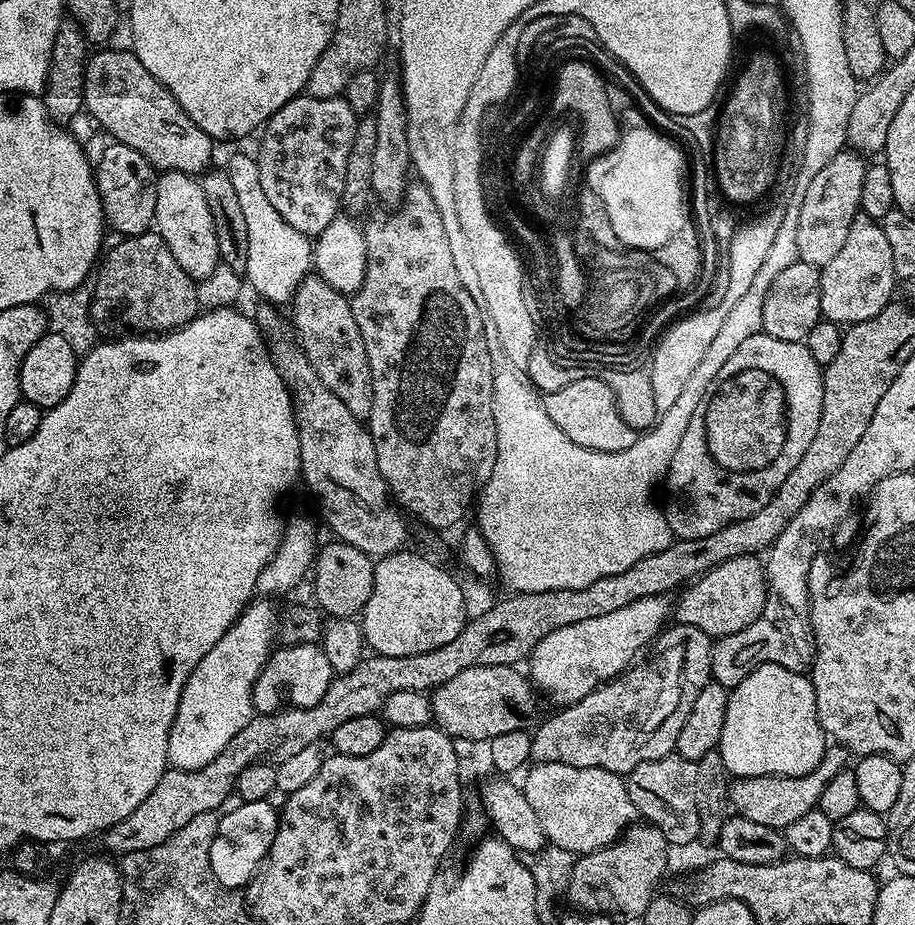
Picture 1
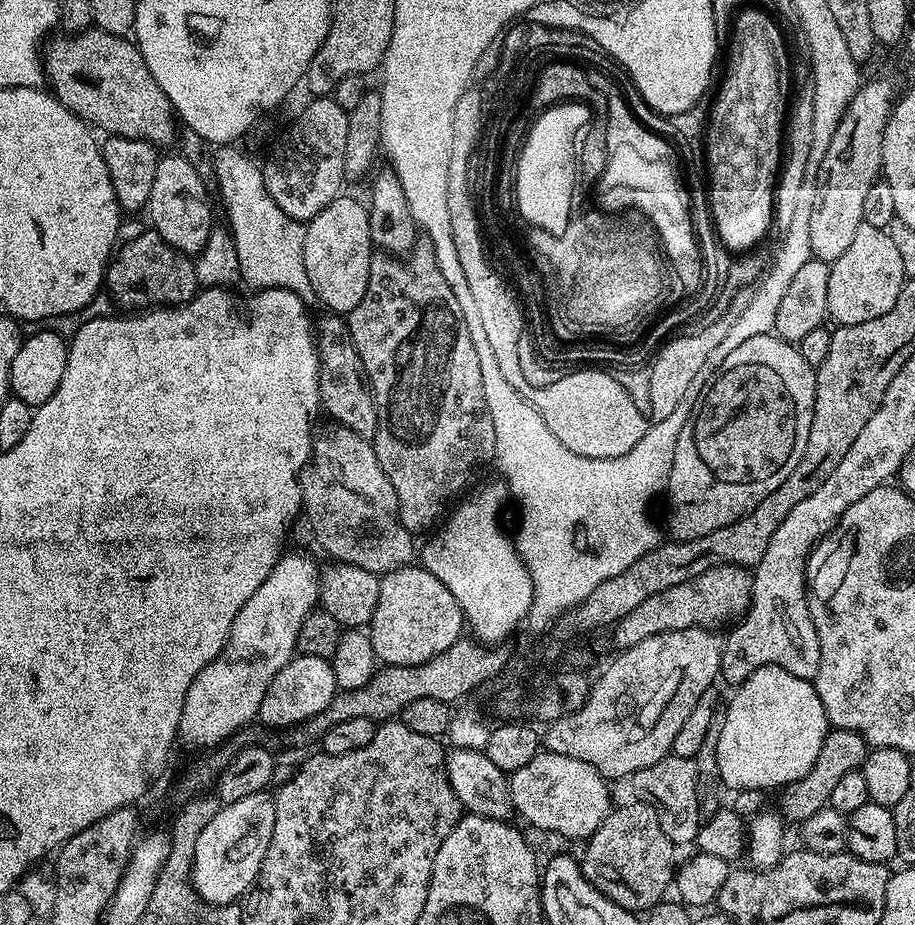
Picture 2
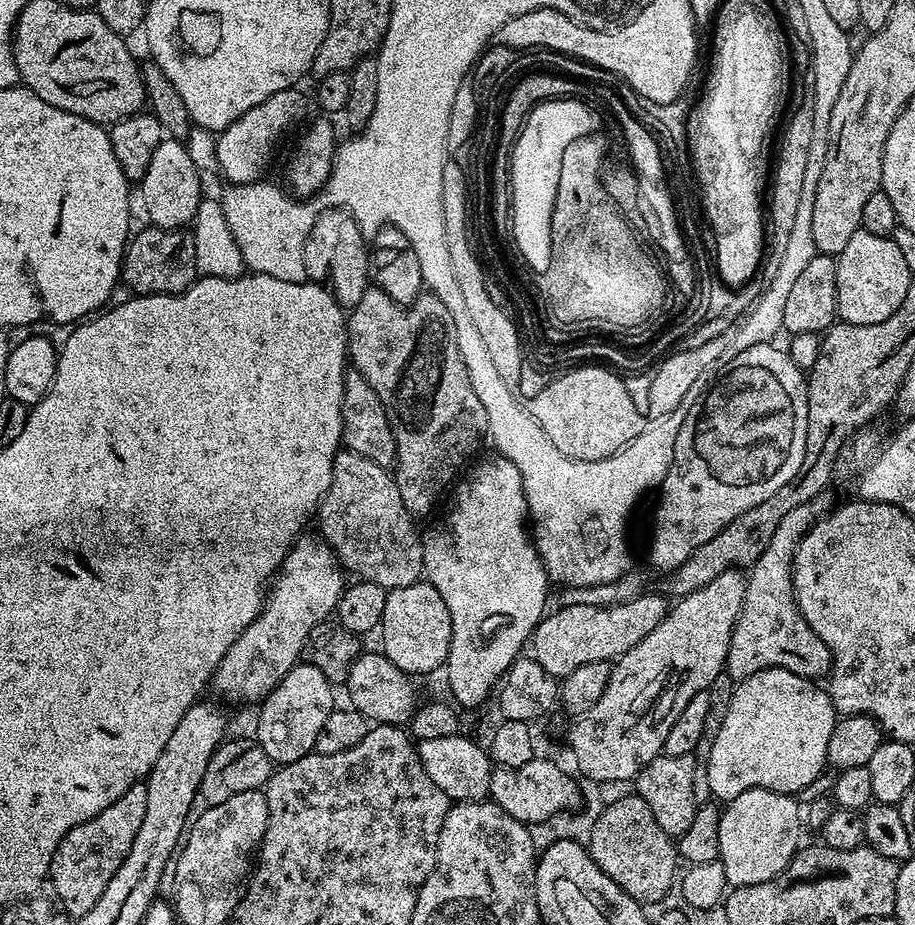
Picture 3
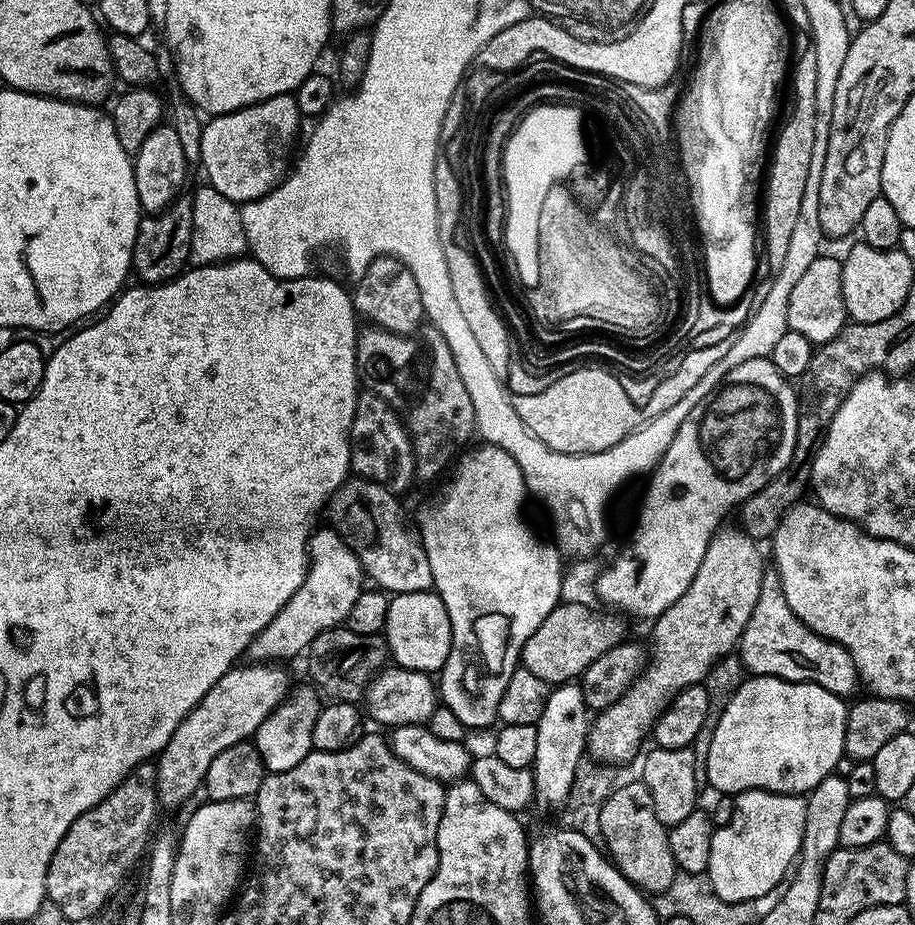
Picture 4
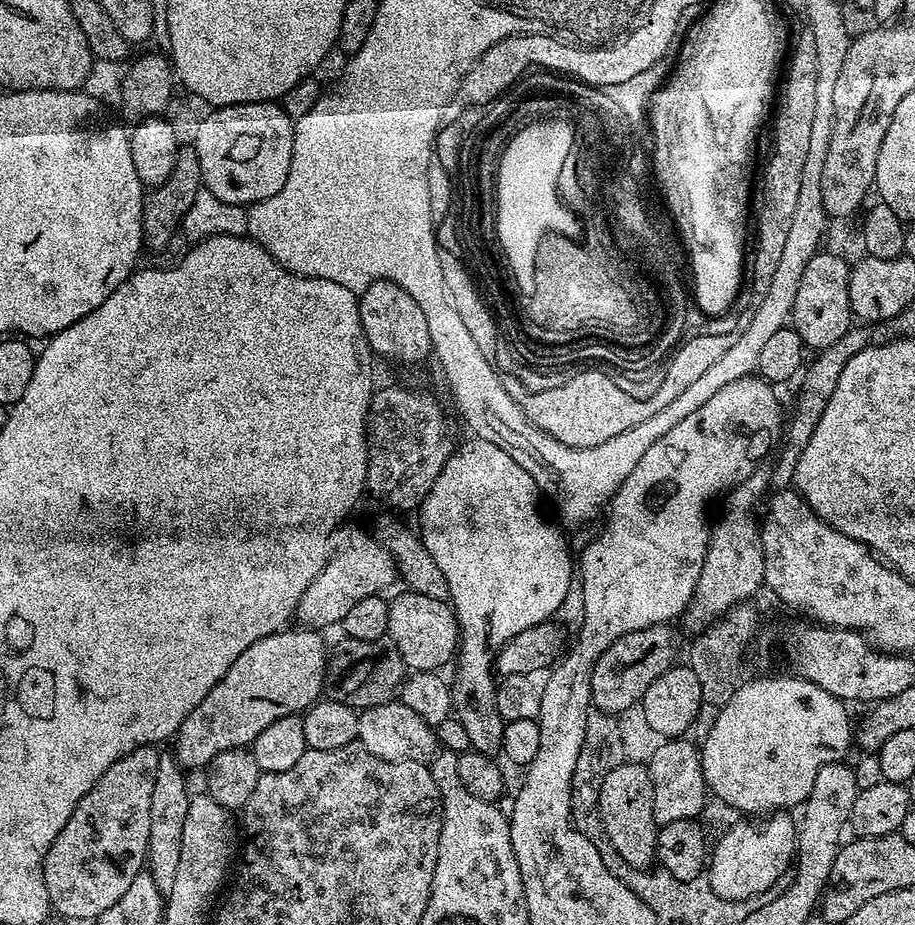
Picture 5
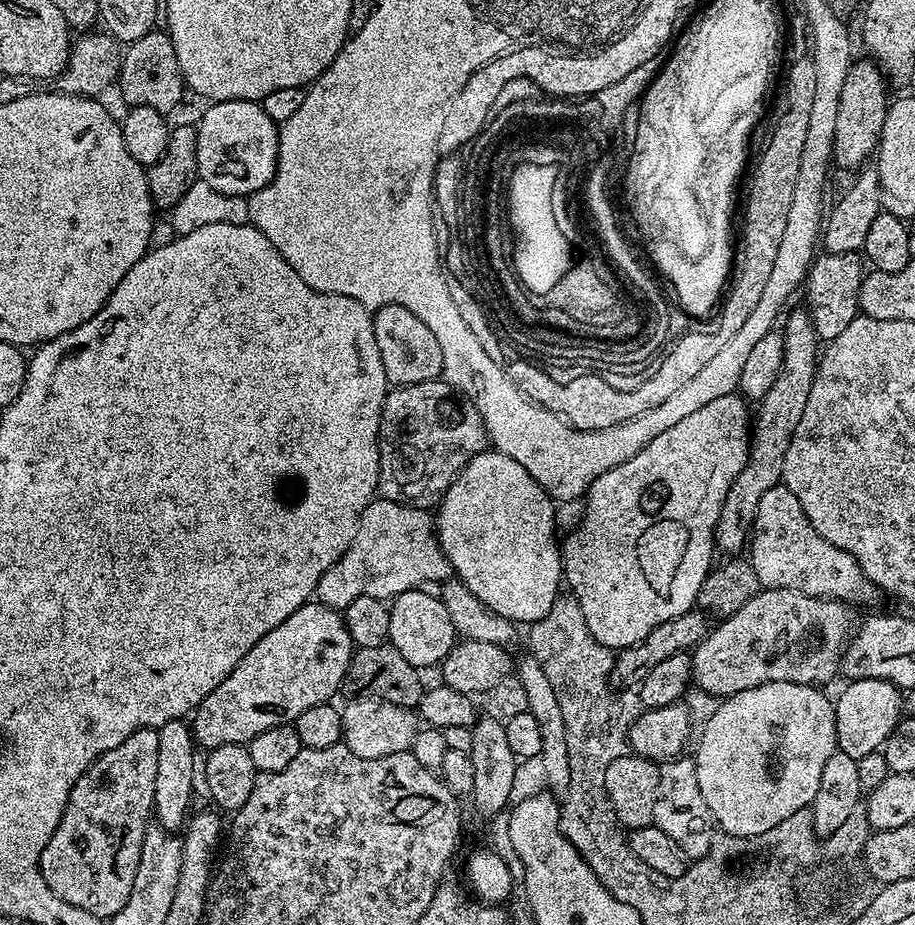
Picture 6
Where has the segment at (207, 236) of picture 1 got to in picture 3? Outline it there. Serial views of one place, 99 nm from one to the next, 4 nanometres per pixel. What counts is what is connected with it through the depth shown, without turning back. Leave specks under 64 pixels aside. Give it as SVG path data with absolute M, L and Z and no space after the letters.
M164 139L158 150L154 150L154 158L150 158L150 166L138 184L140 200L148 215L147 223L158 228L187 229L195 219L202 199L200 172L201 169L190 158L187 147L181 141Z

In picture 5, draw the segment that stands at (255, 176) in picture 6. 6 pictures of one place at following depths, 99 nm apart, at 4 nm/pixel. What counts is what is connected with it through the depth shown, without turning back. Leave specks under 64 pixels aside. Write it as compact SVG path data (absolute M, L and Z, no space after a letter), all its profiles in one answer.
M277 101L231 104L229 107L213 109L198 131L194 147L202 170L201 183L216 198L231 205L251 206L258 201L273 197L286 184L293 158L293 130L295 121L286 114L283 105Z

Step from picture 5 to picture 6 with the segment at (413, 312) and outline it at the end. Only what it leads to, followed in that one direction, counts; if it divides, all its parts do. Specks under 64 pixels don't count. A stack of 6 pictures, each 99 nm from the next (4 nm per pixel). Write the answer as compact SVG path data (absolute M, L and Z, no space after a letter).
M387 304L371 313L374 342L378 342L378 354L382 354L382 370L386 370L389 385L417 384L435 380L443 373L442 350L438 338L430 334L430 326L422 326L422 318L405 306Z

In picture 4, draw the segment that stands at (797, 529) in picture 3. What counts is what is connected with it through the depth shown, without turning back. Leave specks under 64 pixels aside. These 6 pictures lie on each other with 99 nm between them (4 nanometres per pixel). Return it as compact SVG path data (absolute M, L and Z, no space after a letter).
M775 570L765 571L762 578L762 592L754 605L754 614L746 622L746 630L740 635L738 657L743 671L753 676L773 676L790 682L806 682L822 686L835 696L845 698L858 688L856 667L850 654L841 644L835 644L807 628L790 610L786 594L782 594L780 576Z

